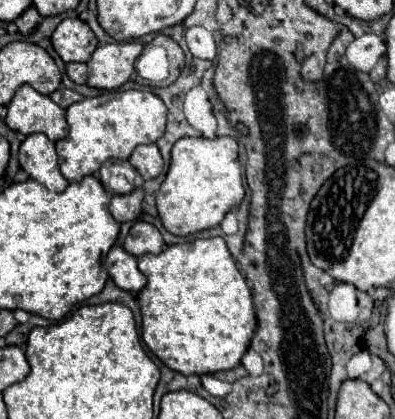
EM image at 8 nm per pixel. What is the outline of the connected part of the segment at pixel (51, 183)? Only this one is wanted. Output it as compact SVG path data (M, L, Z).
M31 134L23 140L19 148L19 164L33 180L51 192L63 192L69 184L59 172L55 144L45 134Z

